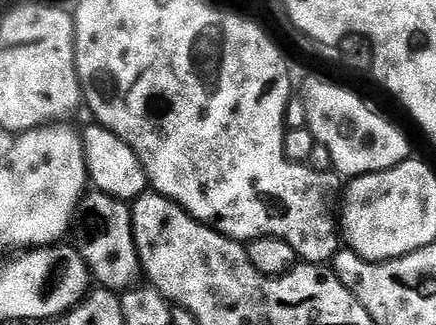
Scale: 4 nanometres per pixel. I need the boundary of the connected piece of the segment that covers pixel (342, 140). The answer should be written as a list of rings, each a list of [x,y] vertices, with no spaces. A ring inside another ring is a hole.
[[[311,77],[303,85],[307,128],[316,142],[325,145],[332,160],[331,168],[340,178],[373,175],[397,167],[412,156],[411,141],[391,121],[370,109],[351,89],[342,89],[331,81]]]

